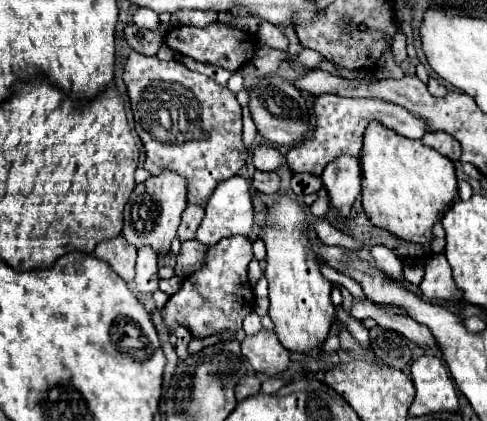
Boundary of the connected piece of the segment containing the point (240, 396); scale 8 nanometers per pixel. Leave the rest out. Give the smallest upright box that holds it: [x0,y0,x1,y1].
[234,375,260,401]

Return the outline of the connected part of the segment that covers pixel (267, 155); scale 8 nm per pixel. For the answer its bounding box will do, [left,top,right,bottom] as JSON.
[252,145,282,171]

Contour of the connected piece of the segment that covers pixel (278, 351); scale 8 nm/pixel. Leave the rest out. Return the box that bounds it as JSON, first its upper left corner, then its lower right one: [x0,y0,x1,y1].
[242,329,288,375]

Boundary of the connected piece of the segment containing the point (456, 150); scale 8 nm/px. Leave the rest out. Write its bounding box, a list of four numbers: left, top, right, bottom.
[422,131,460,161]

